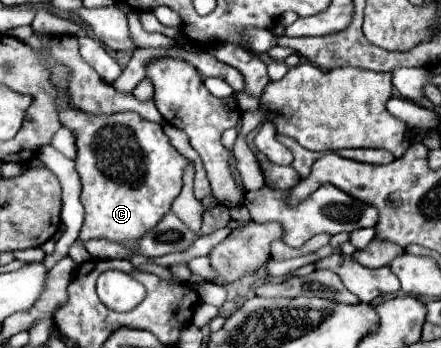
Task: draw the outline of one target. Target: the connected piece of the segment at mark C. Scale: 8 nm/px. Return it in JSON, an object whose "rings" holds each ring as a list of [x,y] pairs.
{"rings":[[[45,64],[45,68],[51,72],[51,82],[57,90],[59,122],[63,128],[69,128],[75,134],[75,144],[77,144],[75,168],[81,178],[81,204],[85,208],[85,222],[83,222],[77,242],[85,244],[87,240],[93,240],[93,238],[105,238],[105,240],[125,244],[125,248],[135,250],[139,236],[145,236],[151,228],[155,228],[155,224],[159,224],[159,220],[171,210],[173,200],[181,192],[183,172],[189,160],[171,146],[161,124],[143,120],[137,112],[91,116],[91,114],[79,112],[79,108],[71,108],[71,104],[67,104],[65,100],[65,90],[67,90],[67,80],[69,80],[67,68],[63,68],[63,64]]]}

